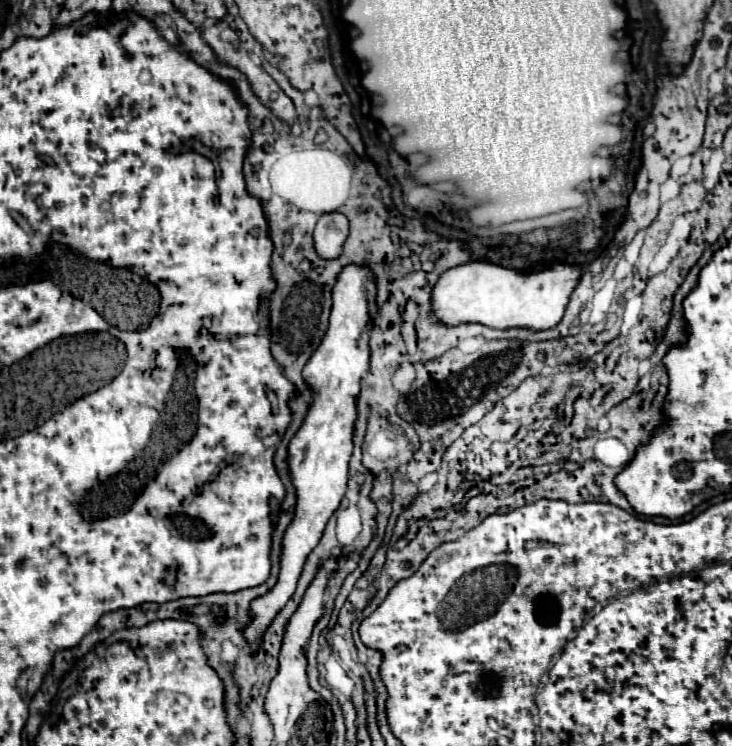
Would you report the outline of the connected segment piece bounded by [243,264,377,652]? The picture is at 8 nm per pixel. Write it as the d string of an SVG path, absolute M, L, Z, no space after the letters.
M355 264L343 268L333 288L329 330L303 368L305 384L313 390L313 402L309 406L305 422L289 442L287 450L289 476L293 478L297 506L295 516L283 536L277 584L267 594L251 602L251 620L243 628L243 636L247 638L251 652L257 652L257 646L261 644L261 634L265 634L273 618L295 592L307 556L321 540L327 520L339 508L339 502L347 492L347 464L353 452L351 436L355 426L355 398L361 390L361 376L369 370L369 330L375 316L375 292L377 288L371 268Z

